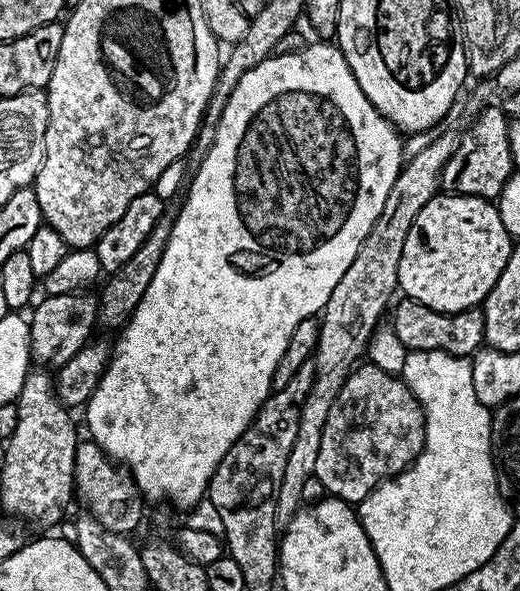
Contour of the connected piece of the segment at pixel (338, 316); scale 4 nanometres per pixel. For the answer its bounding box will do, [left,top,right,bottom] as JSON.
[277,129,458,525]

